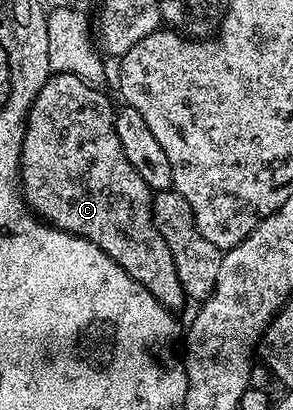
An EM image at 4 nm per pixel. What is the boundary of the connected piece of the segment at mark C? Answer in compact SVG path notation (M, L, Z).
M59 72L51 75L45 86L41 86L41 94L33 98L33 106L27 111L21 142L19 186L23 199L28 209L52 228L85 238L109 254L109 258L113 258L121 270L141 282L141 286L145 286L153 298L171 310L174 304L184 303L185 300L183 287L173 266L173 254L169 254L169 246L165 246L165 238L161 238L151 216L152 190L141 174L133 170L129 158L125 158L125 150L121 150L121 138L117 138L115 129L116 109L111 108L110 98L102 91L102 87L80 80L71 73Z

